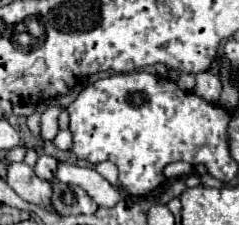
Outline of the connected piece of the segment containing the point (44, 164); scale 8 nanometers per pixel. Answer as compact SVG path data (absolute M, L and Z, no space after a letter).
M41 155L39 157L39 161L37 161L37 165L33 167L33 171L35 171L35 175L39 177L39 179L45 179L45 181L51 181L53 179L53 175L55 175L55 169L57 169L57 159L53 159L51 155Z

